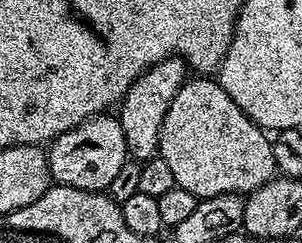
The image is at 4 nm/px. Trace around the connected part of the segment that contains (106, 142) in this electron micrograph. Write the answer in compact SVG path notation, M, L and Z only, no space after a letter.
M112 114L92 116L66 130L47 145L46 151L53 181L87 192L108 190L123 164L130 160L126 150L126 134L122 134L119 119Z

